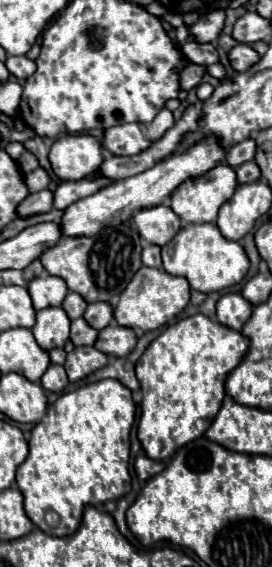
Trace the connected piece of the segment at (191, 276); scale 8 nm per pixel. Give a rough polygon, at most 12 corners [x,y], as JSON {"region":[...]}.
{"region":[[185,224],[163,268],[205,294],[239,284],[251,262],[217,224]]}

